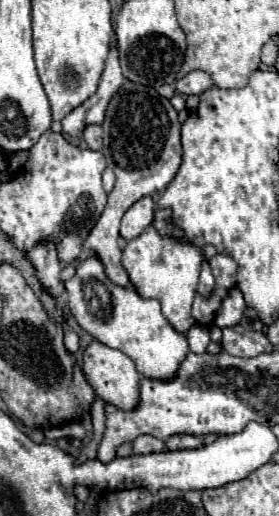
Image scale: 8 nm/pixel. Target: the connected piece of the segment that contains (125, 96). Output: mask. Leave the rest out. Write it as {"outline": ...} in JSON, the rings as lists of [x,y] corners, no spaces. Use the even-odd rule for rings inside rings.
{"outline":[[[126,81],[116,95],[110,99],[106,109],[106,119],[102,123],[104,129],[104,157],[108,167],[116,173],[116,185],[108,195],[108,205],[90,231],[84,247],[96,253],[106,269],[106,275],[124,289],[134,289],[128,279],[126,269],[122,267],[122,251],[116,243],[120,219],[138,199],[146,195],[156,195],[166,189],[170,179],[174,179],[180,163],[182,163],[182,145],[180,145],[180,123],[170,101],[156,93],[156,89]]]}

